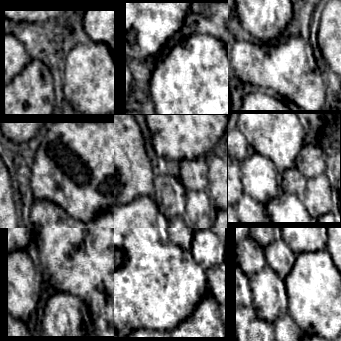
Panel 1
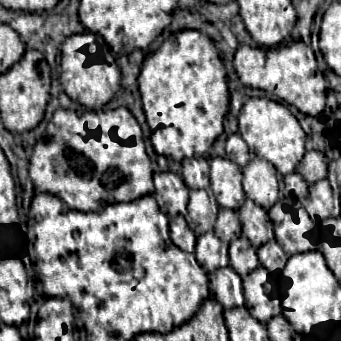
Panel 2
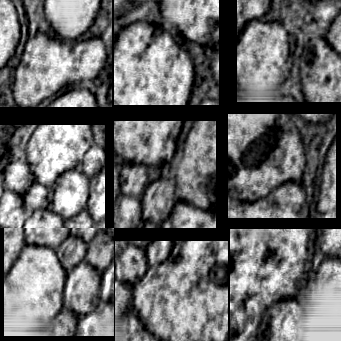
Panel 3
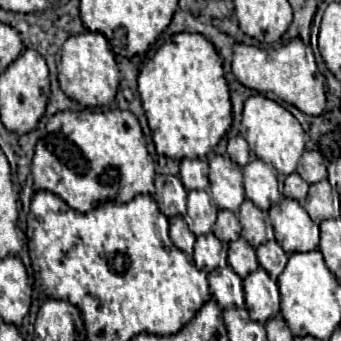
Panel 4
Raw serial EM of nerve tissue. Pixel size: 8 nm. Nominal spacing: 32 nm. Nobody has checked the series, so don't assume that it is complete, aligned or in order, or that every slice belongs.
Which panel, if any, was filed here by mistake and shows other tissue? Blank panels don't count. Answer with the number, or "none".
none

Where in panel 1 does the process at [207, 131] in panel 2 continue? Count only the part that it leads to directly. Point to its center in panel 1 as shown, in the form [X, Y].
[196, 92]

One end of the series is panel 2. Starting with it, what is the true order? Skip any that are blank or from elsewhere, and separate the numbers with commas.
2, 3, 1, 4

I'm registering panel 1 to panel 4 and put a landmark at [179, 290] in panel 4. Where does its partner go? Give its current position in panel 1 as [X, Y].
[176, 286]

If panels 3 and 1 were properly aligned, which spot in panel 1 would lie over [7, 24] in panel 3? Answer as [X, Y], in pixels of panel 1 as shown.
[330, 27]

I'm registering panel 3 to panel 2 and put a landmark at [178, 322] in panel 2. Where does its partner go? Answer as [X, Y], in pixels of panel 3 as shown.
[163, 335]

